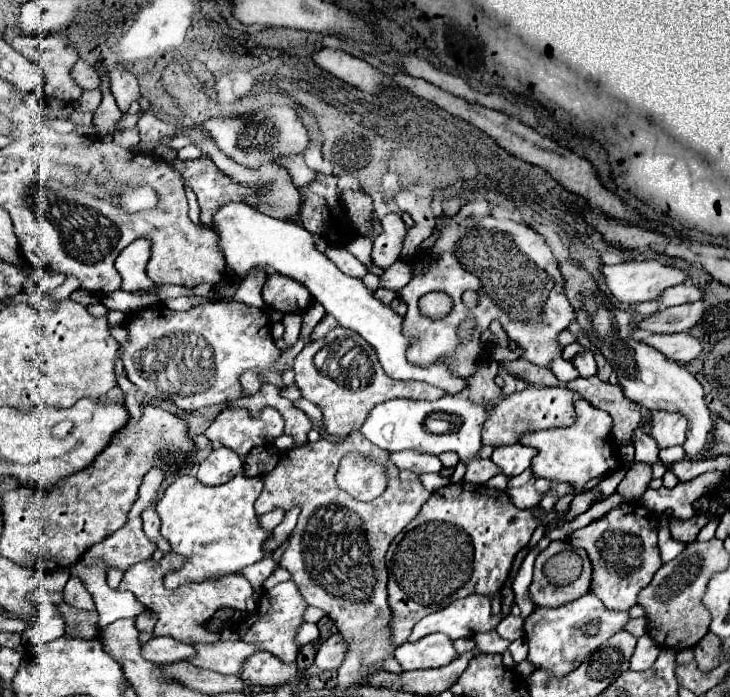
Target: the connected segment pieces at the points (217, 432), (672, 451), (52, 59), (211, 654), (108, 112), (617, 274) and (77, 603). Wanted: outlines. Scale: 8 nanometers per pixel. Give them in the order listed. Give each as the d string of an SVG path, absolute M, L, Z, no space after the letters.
M228 407L208 427L206 437L244 457L252 447L272 443L282 433L284 419L280 411L272 407L264 407L258 419L252 419L244 407Z
M680 445L676 447L668 447L668 449L662 449L660 451L660 461L664 465L670 465L670 463L676 463L676 461L682 461L684 459L684 451Z
M2 33L4 39L16 49L20 51L22 55L30 57L34 63L38 63L42 67L42 71L46 73L46 95L48 97L54 97L54 99L60 99L64 103L74 103L80 99L82 95L82 89L80 85L70 77L70 69L72 65L78 61L78 53L74 47L70 47L66 43L66 37L62 35L50 35L46 39L40 39L40 37L34 37L34 35L14 35L14 33Z
M216 641L216 643L194 643L198 655L190 659L196 667L210 669L222 675L238 675L242 663L256 653L256 647L246 641Z
M102 77L102 83L104 83L104 85L102 85L102 95L104 95L104 99L102 99L100 107L94 111L94 119L92 119L92 123L94 123L94 127L96 127L94 137L114 135L116 131L120 131L120 129L116 127L116 123L124 117L124 113L116 107L114 97L112 97L110 91L108 91L108 77Z
M624 261L624 263L618 263L618 265L602 265L600 273L602 273L604 281L606 281L608 291L620 303L626 303L626 305L636 305L636 303L642 303L642 301L656 299L664 289L680 285L680 283L686 281L684 271L662 265L658 261Z
M72 575L72 577L68 579L62 595L64 595L64 603L70 603L70 605L74 605L74 607L78 607L78 609L88 609L88 611L94 609L94 599L92 599L92 595L86 591L84 581L82 581L80 577L76 577L76 575Z

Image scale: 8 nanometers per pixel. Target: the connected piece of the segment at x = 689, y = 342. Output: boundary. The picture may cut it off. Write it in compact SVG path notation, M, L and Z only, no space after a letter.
M672 333L672 335L650 335L642 339L646 345L658 349L666 359L686 363L700 355L702 343L690 333Z

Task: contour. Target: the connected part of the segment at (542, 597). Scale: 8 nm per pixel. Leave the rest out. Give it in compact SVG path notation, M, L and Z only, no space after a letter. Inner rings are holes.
M552 541L546 549L538 553L536 557L536 563L534 563L534 579L528 587L530 591L530 599L536 607L560 607L568 601L574 601L582 595L586 595L590 591L590 561L588 557L584 555L582 557L582 569L578 573L578 577L572 581L568 577L548 577L550 571L566 571L566 563L560 563L560 567L552 565L550 567L550 557L562 553L564 555L568 553L576 553L578 555L578 549L572 551L572 547L568 545L567 541ZM548 563L546 571L542 571L542 567ZM564 565L564 569L562 569Z

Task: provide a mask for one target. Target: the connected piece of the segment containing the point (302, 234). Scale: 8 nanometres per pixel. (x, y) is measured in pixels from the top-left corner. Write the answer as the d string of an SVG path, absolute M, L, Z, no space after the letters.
M228 203L214 215L214 231L218 233L218 247L226 257L226 267L234 277L246 275L256 265L266 265L270 271L278 271L286 277L292 277L306 285L312 297L326 309L326 313L334 315L342 327L354 329L362 335L378 353L378 361L386 375L398 381L426 381L434 387L444 389L450 395L460 395L468 389L468 381L452 373L450 365L444 359L428 367L414 365L406 359L406 351L410 347L410 337L402 333L404 317L398 315L390 305L384 305L374 297L360 279L344 275L324 253L316 251L314 235L304 227L274 219L270 215L260 213L258 209L246 203Z

